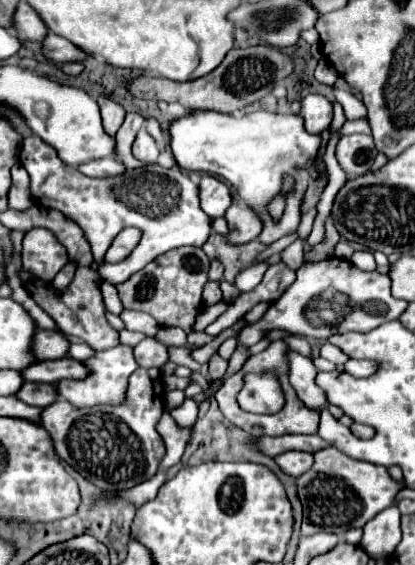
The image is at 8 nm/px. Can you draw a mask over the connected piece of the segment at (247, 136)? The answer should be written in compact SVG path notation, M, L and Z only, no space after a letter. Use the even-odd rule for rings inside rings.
M195 110L189 116L181 116L169 126L171 150L183 170L209 172L227 180L239 198L259 214L263 222L263 232L259 240L270 245L279 238L297 232L301 222L301 202L309 186L309 166L313 164L321 136L307 134L303 128L303 118L299 114L273 114L273 112L251 112L241 118L231 114L221 114L213 110ZM283 178L293 178L293 190L285 192L285 212L275 220L267 206L273 198L281 196Z

